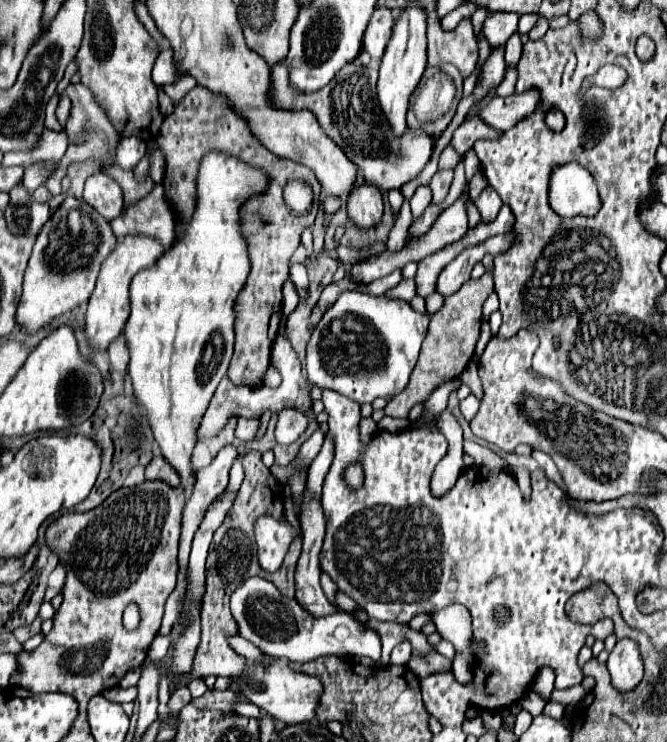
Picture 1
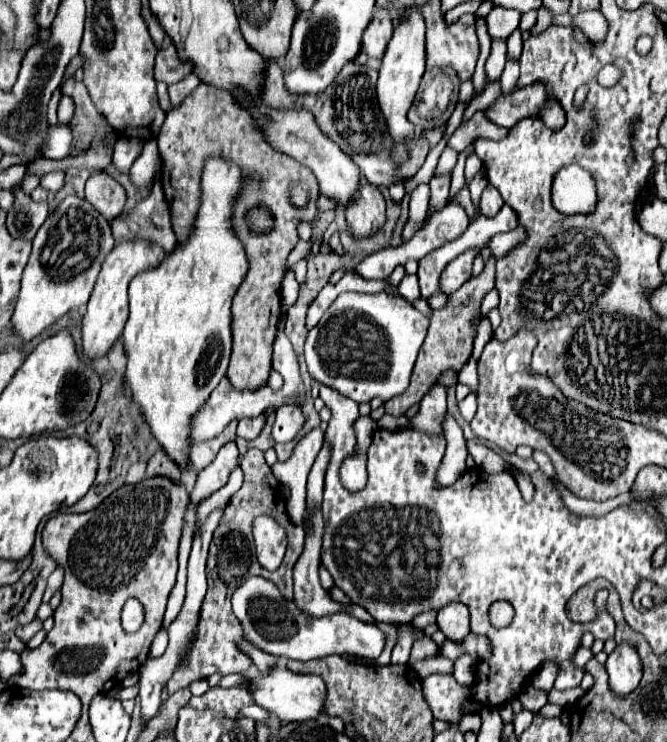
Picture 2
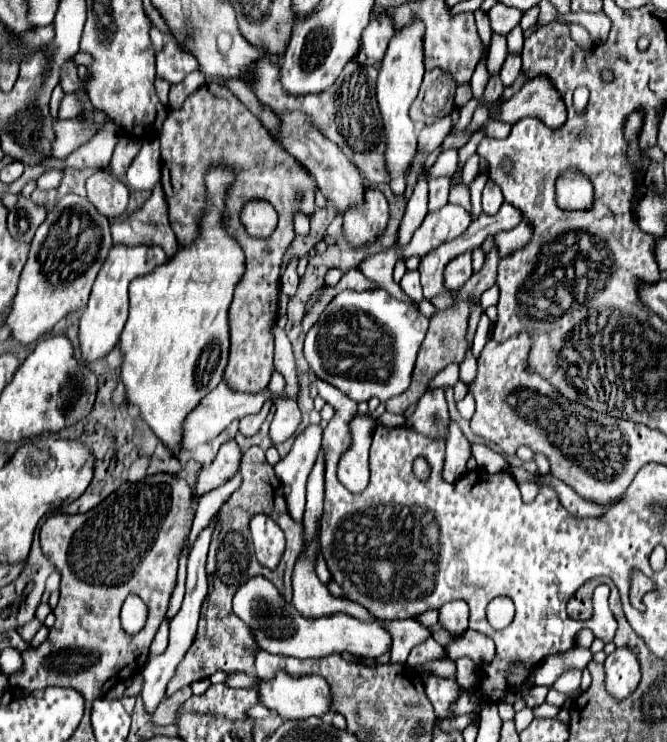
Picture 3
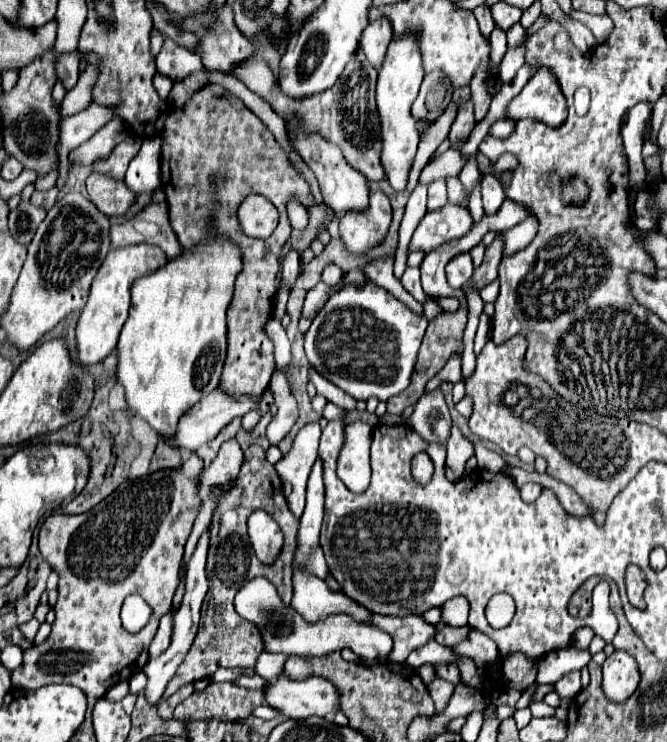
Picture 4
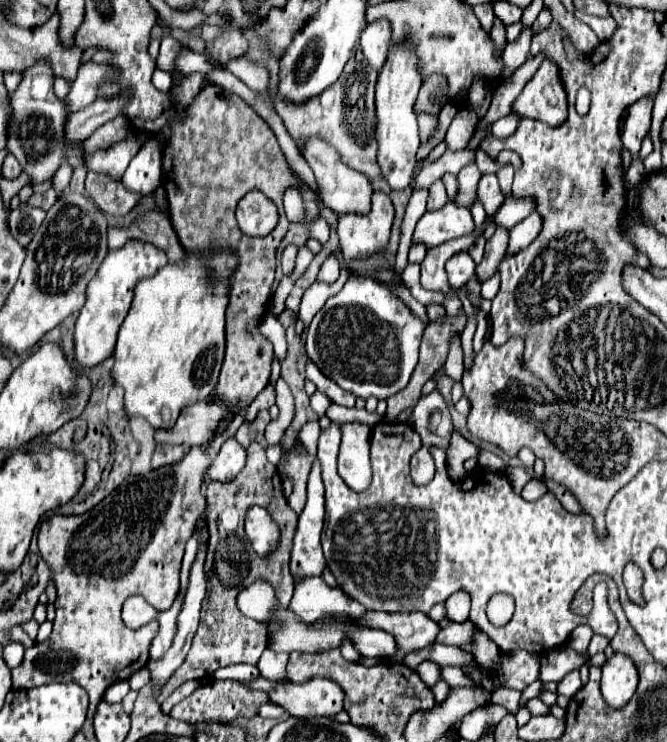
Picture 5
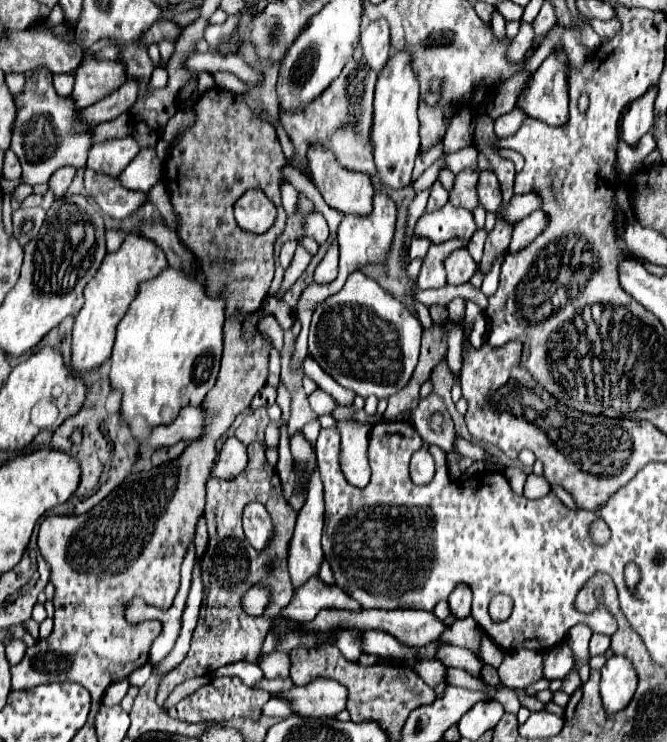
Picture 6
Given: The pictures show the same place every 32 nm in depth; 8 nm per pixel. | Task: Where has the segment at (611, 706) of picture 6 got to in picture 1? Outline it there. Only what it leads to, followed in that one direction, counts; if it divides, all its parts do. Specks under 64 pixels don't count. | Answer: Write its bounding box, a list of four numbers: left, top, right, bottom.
[606,640,642,692]

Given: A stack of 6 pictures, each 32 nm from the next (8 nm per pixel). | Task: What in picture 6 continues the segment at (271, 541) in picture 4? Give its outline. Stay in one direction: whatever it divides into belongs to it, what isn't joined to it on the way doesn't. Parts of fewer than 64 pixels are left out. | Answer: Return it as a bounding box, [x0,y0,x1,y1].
[242,502,272,546]

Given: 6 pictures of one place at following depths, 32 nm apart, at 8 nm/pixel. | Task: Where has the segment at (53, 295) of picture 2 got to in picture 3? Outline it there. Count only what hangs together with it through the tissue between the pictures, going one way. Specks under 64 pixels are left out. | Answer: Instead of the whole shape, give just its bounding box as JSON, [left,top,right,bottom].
[4,194,112,346]

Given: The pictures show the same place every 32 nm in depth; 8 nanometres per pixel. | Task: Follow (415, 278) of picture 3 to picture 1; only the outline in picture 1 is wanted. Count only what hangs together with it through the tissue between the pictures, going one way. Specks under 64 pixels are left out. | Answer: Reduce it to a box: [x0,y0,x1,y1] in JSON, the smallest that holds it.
[388,278,416,300]

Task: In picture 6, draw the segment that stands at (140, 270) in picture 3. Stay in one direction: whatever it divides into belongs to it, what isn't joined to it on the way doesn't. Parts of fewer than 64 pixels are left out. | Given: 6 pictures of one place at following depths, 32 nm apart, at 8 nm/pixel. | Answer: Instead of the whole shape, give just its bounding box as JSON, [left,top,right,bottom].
[70,234,168,374]

